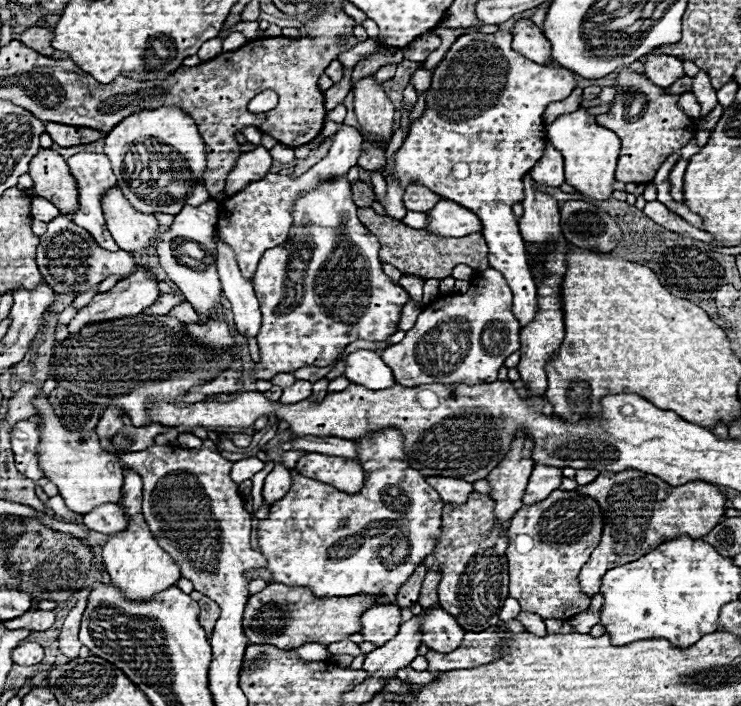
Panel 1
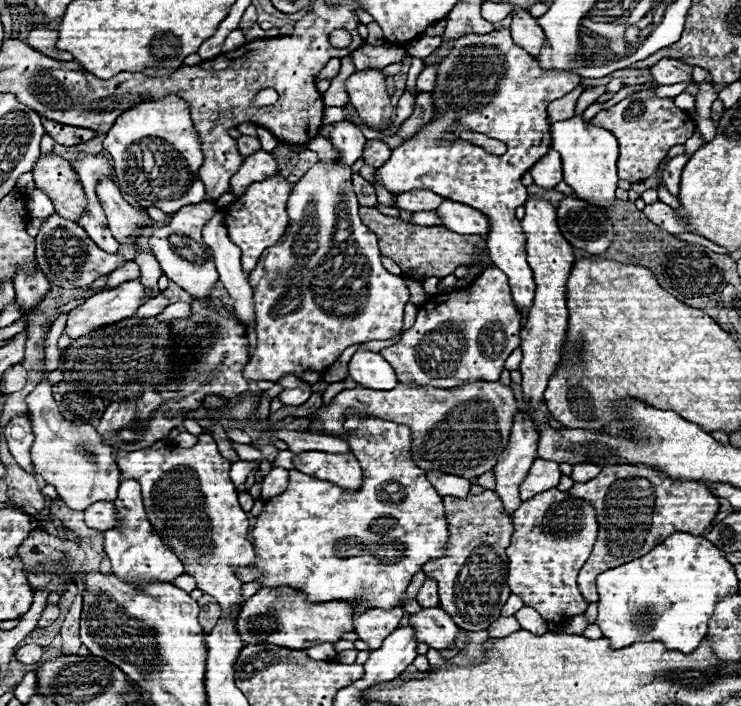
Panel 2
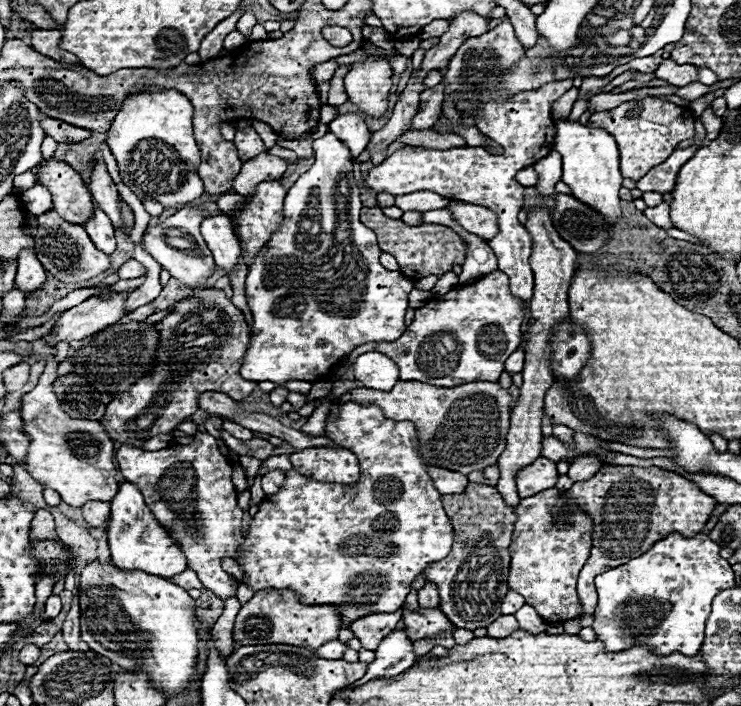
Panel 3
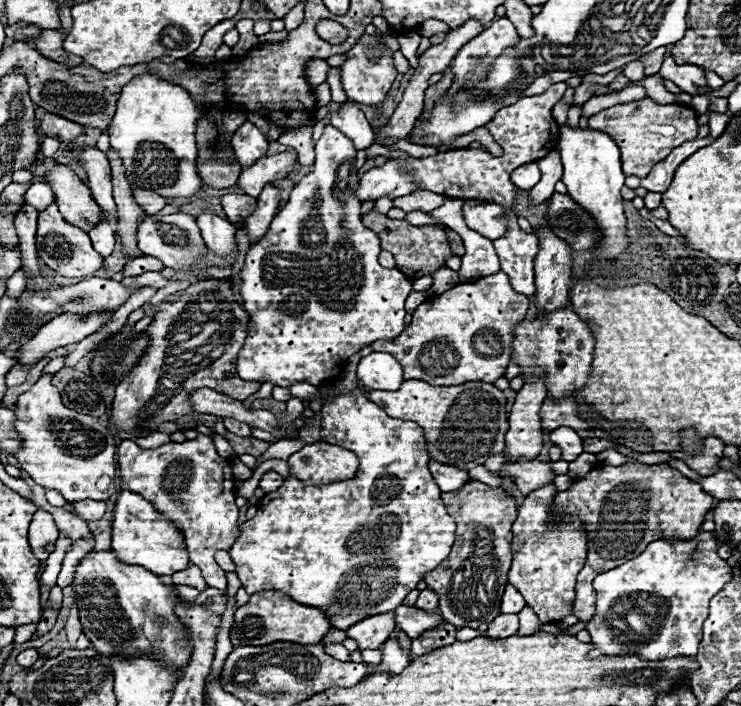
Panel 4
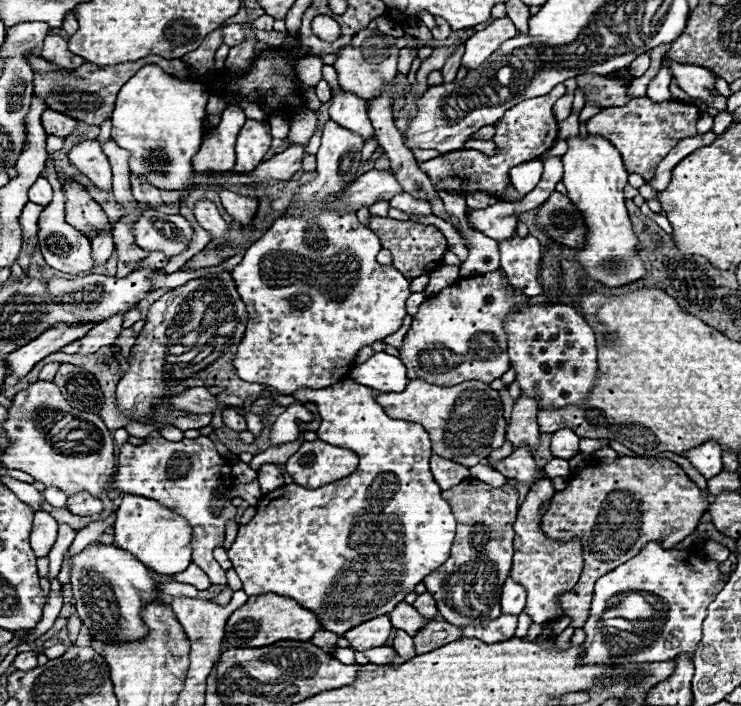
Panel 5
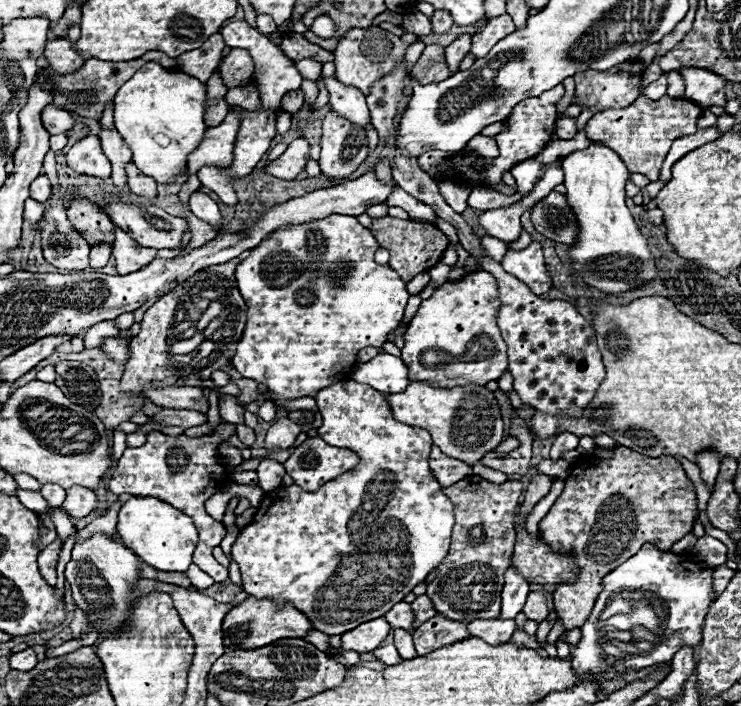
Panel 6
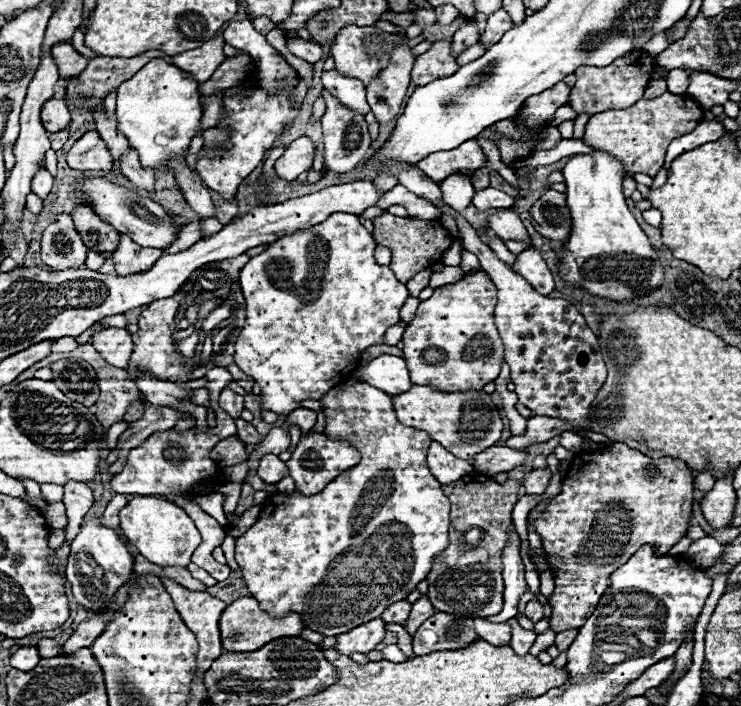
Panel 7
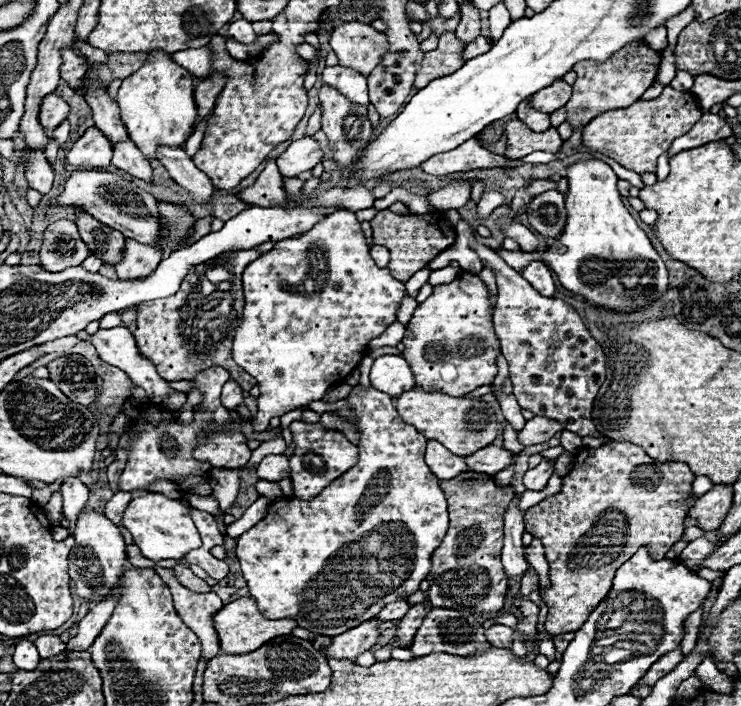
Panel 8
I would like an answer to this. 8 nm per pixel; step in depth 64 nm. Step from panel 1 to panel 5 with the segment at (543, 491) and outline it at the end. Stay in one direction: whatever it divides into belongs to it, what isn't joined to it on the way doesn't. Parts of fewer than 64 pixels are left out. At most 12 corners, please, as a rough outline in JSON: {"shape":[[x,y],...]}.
{"shape":[[518,448],[494,470],[518,484],[546,476],[526,448]]}

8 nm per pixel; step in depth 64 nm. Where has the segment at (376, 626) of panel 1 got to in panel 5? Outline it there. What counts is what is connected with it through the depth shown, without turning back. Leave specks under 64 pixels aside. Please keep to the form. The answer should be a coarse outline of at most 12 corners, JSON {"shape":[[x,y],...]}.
{"shape":[[376,616],[344,632],[356,652],[384,646],[390,616]]}

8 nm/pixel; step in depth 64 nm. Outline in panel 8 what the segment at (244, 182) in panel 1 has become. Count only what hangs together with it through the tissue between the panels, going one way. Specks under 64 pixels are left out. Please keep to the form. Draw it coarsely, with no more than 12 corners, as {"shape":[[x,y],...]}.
{"shape":[[314,138],[292,142],[276,160],[284,178],[312,170],[322,160]]}

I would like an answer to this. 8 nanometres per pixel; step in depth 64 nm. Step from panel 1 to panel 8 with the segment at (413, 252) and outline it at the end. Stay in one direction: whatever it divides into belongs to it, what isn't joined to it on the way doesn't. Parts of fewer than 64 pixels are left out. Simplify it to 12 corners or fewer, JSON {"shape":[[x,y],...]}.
{"shape":[[444,212],[370,220],[372,244],[390,250],[400,282],[456,240]]}

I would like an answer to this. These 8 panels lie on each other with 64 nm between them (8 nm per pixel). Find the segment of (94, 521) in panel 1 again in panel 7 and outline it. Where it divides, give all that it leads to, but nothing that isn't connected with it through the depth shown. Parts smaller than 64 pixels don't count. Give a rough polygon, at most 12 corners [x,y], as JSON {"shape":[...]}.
{"shape":[[88,484],[64,486],[68,514],[66,542],[80,532],[82,518],[94,504]]}

